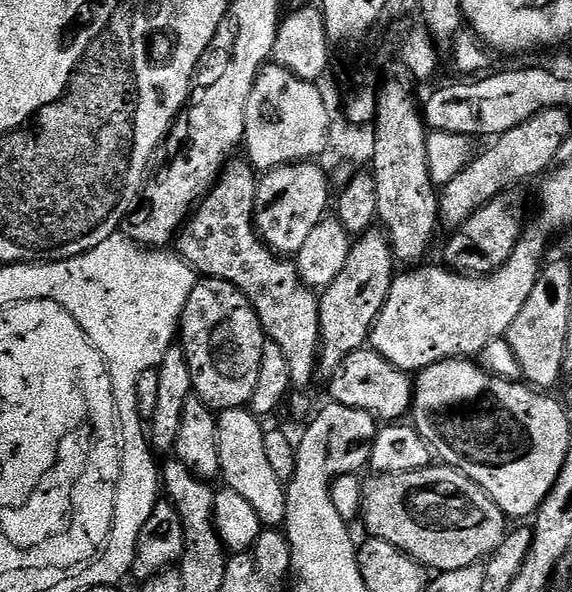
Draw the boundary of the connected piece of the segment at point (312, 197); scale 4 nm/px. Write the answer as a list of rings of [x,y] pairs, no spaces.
[[[302,162],[299,164],[284,164],[282,168],[272,168],[269,172],[260,177],[257,185],[257,211],[255,213],[255,223],[257,234],[273,249],[274,252],[282,257],[289,258],[297,253],[307,242],[311,230],[319,226],[319,222],[326,219],[328,210],[331,208],[331,196],[329,200],[330,177],[325,177],[325,172],[317,162]]]

